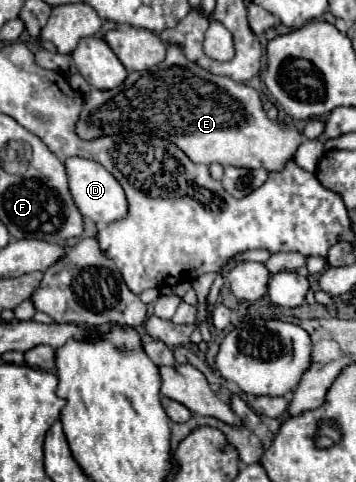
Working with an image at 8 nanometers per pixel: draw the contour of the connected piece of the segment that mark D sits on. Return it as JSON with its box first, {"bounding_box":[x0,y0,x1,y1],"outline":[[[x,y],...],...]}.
{"bounding_box":[64,157,128,225],"outline":[[[70,157],[64,161],[64,165],[66,165],[66,173],[70,175],[70,193],[74,197],[76,207],[80,209],[84,217],[92,219],[98,225],[108,225],[128,215],[128,201],[126,201],[124,189],[114,179],[114,175],[108,173],[100,163],[90,161],[90,159]]]}

